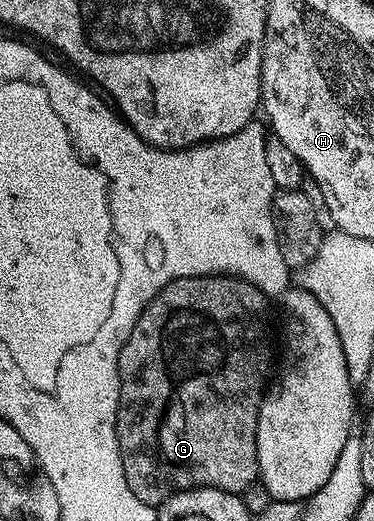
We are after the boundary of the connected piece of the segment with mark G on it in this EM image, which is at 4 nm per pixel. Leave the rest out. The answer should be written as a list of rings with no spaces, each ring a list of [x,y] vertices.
[[[205,274],[199,278],[175,278],[165,288],[158,291],[144,308],[140,320],[132,328],[132,336],[120,352],[118,367],[122,381],[122,405],[118,408],[118,444],[124,451],[127,467],[126,479],[131,488],[140,496],[142,502],[161,504],[171,494],[181,490],[197,490],[203,486],[213,486],[216,490],[245,492],[252,483],[259,481],[258,449],[258,409],[262,406],[264,391],[267,389],[266,373],[270,370],[270,330],[266,327],[267,295],[237,276],[225,274]]]

